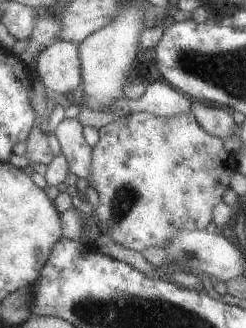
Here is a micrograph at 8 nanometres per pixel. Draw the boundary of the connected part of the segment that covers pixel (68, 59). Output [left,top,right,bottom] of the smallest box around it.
[33,40,81,95]

